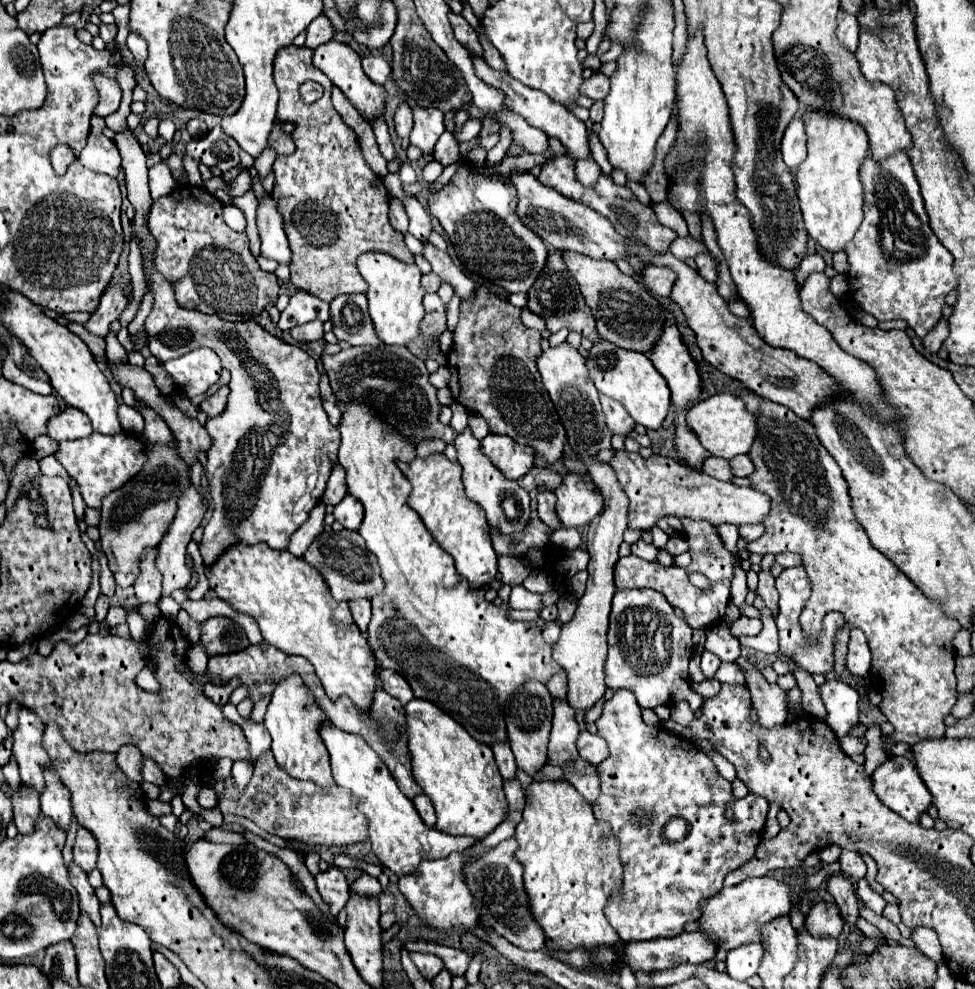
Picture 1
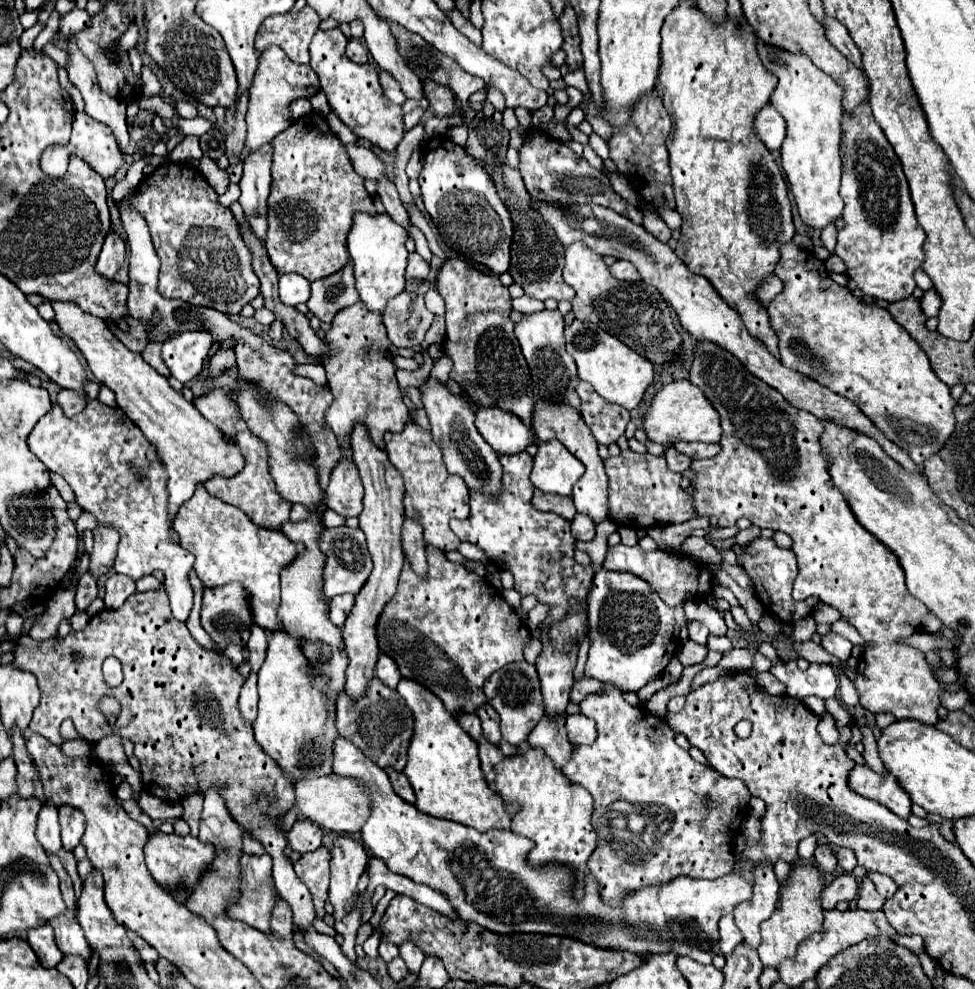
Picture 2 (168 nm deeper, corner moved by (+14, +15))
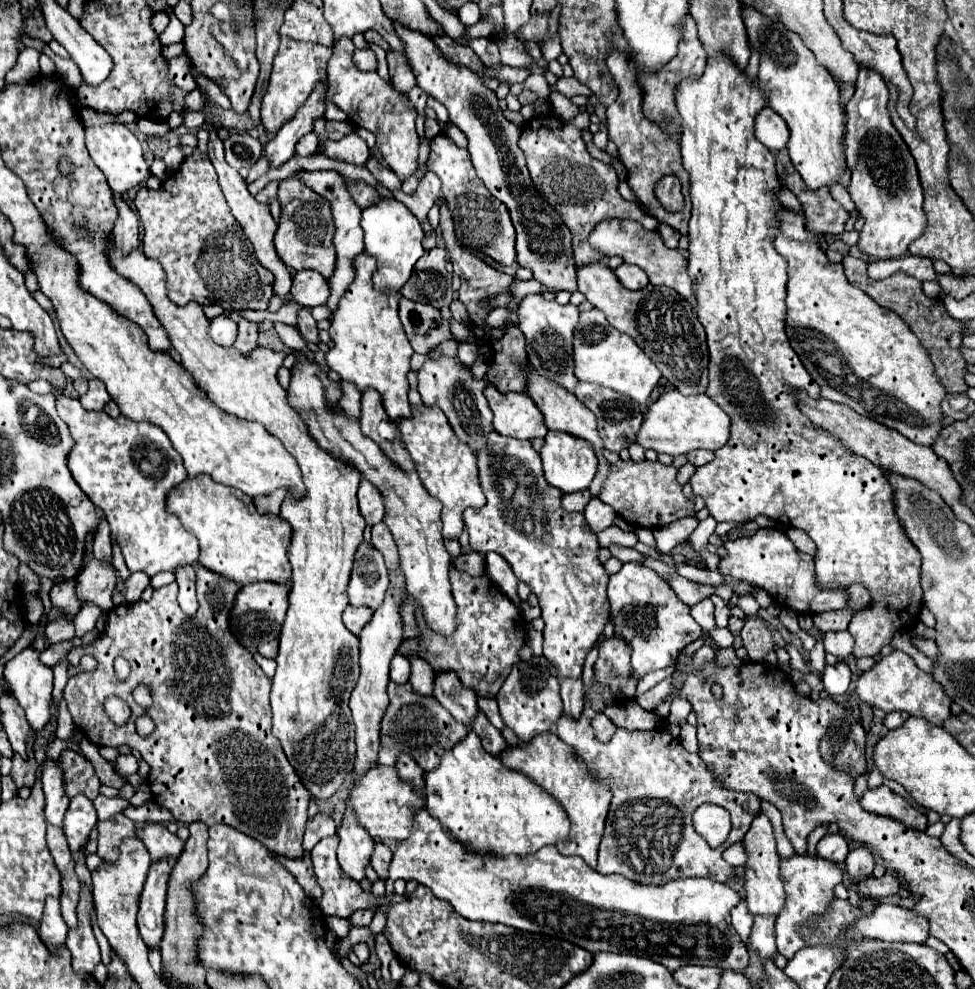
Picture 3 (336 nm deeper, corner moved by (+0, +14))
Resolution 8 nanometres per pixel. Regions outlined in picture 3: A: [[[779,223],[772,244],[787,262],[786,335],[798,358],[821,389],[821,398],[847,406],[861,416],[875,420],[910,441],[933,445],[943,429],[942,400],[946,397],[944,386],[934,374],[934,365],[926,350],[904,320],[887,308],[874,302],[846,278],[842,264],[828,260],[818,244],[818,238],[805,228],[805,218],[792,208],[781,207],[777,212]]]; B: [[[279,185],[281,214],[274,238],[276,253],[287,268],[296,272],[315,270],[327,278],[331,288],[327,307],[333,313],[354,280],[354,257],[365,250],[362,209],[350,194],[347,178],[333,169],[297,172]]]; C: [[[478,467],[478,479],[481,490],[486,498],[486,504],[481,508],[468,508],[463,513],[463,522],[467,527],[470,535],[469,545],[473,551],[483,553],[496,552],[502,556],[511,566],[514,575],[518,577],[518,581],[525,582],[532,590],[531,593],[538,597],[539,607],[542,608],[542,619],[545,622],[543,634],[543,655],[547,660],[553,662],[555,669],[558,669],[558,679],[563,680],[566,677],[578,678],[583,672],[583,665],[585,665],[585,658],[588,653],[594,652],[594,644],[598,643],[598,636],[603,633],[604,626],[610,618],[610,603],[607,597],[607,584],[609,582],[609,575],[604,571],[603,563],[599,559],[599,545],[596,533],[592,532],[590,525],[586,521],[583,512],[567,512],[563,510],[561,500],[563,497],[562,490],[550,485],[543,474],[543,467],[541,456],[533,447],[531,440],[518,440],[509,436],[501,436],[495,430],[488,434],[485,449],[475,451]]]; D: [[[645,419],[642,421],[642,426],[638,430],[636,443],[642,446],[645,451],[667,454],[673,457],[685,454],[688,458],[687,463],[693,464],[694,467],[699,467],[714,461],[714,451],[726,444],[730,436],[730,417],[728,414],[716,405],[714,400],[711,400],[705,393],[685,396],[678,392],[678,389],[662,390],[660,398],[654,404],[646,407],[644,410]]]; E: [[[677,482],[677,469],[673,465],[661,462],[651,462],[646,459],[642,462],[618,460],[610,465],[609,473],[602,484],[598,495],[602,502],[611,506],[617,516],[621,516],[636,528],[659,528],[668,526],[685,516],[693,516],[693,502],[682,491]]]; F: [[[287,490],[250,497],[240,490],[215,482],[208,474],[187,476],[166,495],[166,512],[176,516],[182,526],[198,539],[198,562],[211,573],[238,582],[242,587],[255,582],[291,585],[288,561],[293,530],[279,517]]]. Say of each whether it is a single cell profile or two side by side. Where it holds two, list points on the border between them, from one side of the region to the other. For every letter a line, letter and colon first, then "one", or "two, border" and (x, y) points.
A: one
B: two, border (296, 175), (329, 204), (334, 224), (332, 243), (335, 249), (335, 268), (327, 279)
C: one
D: two, border (713, 452), (709, 449), (696, 448), (691, 449), (685, 454)
E: one
F: two, border (253, 497), (253, 504), (261, 512), (278, 515)

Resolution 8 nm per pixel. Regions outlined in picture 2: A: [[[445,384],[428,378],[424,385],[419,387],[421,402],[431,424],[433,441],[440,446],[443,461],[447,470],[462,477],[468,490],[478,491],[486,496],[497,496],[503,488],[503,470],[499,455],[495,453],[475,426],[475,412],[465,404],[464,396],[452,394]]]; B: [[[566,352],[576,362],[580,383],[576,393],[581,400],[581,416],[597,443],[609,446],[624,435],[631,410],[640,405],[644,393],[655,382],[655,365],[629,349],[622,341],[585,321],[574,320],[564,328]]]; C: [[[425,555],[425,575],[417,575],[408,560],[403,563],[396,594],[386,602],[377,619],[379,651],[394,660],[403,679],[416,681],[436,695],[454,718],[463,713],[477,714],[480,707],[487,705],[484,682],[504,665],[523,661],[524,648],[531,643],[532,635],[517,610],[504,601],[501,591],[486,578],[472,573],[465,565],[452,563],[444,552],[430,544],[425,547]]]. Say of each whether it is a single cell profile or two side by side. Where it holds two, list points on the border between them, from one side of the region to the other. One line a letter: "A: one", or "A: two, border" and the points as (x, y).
A: one
B: two, border (581, 381), (585, 380), (601, 396), (624, 406), (630, 412)
C: one

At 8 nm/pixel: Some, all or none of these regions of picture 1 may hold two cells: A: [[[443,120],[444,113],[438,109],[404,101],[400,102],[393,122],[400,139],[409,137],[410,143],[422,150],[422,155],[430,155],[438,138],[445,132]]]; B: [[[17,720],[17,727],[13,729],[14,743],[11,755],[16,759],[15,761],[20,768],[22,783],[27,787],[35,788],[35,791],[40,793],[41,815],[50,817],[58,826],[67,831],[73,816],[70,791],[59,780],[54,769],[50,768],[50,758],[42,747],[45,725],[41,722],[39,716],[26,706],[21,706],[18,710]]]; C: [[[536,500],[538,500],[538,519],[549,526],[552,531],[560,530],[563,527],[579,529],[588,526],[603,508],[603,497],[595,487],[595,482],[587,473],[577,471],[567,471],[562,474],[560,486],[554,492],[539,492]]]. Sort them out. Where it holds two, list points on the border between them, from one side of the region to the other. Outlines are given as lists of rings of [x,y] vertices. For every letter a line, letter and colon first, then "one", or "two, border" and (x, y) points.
A: two, border (409, 102), (408, 105), (412, 112), (412, 127), (408, 134), (409, 136)
B: two, border (49, 768), (46, 767), (43, 770), (44, 784), (43, 788), (38, 792)
C: two, border (553, 492), (554, 509), (558, 520), (563, 526)

